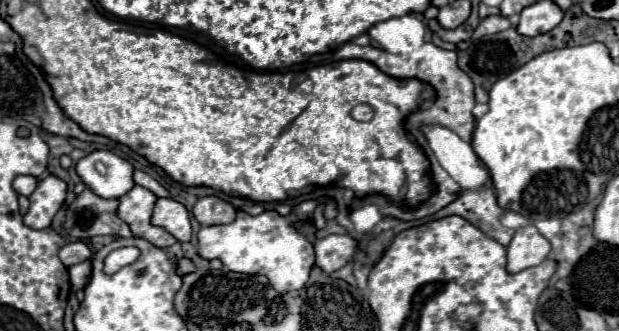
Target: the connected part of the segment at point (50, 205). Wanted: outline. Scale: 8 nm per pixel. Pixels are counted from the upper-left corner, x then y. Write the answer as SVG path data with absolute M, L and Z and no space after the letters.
M48 175L42 179L36 187L36 191L30 195L30 211L24 217L24 223L32 229L44 229L50 225L52 217L60 211L68 197L68 185L56 177Z

